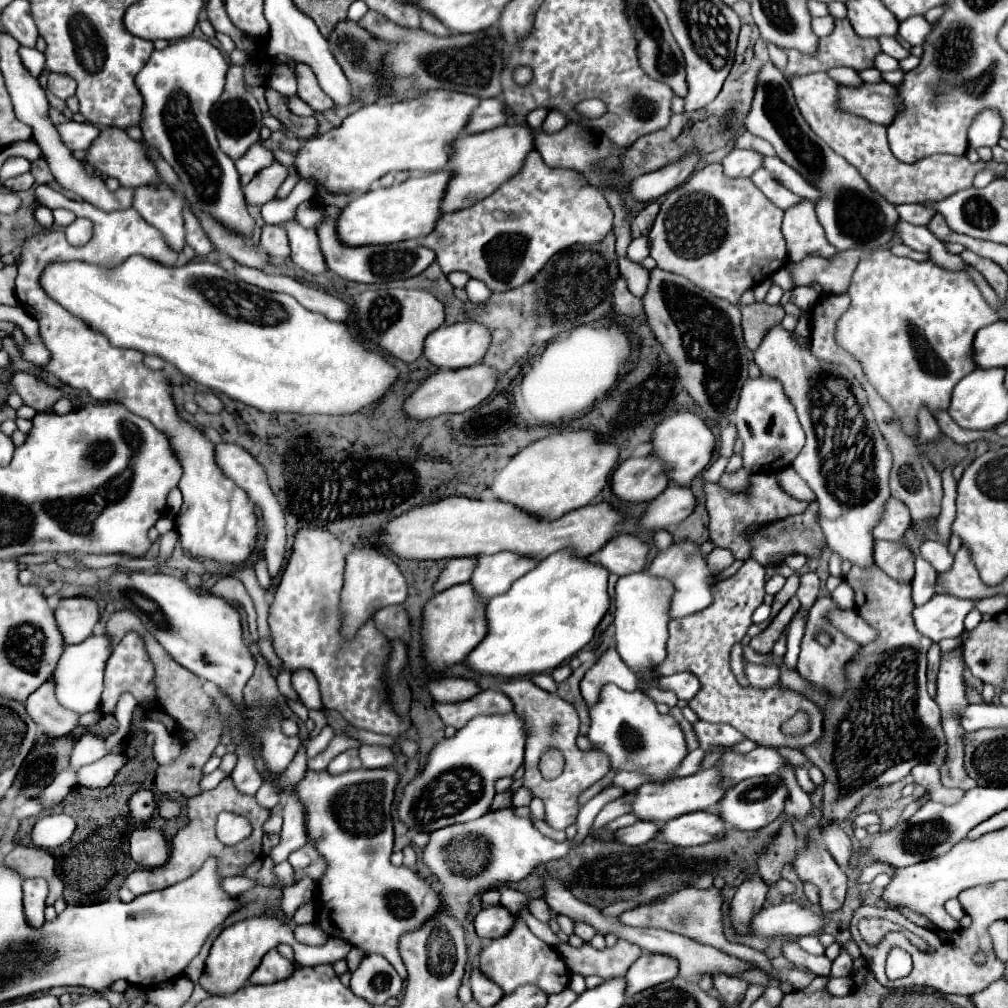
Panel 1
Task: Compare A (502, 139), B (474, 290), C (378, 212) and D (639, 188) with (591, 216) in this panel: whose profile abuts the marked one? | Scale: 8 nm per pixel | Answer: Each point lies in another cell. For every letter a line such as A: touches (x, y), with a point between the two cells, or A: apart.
A: touches (493, 190)
B: touches (482, 281)
C: touches (431, 230)
D: apart

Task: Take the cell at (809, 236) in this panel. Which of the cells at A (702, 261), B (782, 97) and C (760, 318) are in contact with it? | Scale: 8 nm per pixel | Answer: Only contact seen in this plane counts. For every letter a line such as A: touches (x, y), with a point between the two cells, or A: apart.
A: touches (783, 236)
B: touches (816, 216)
C: apart

